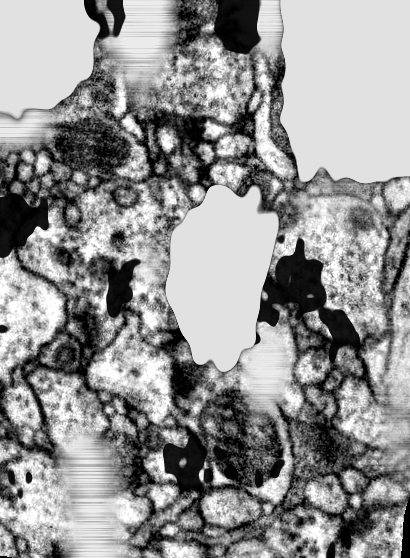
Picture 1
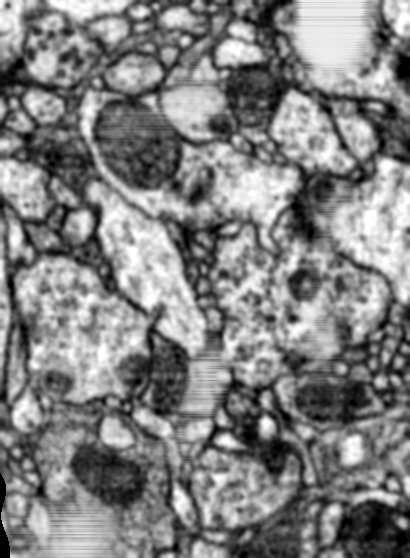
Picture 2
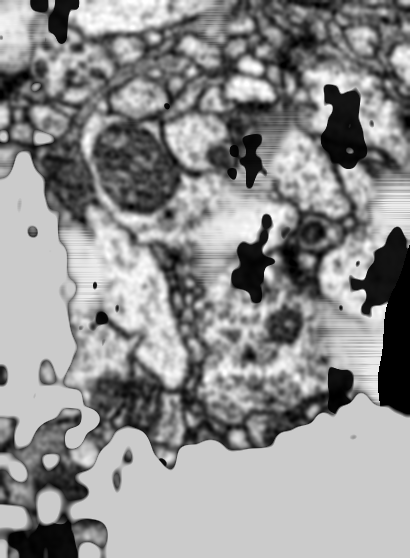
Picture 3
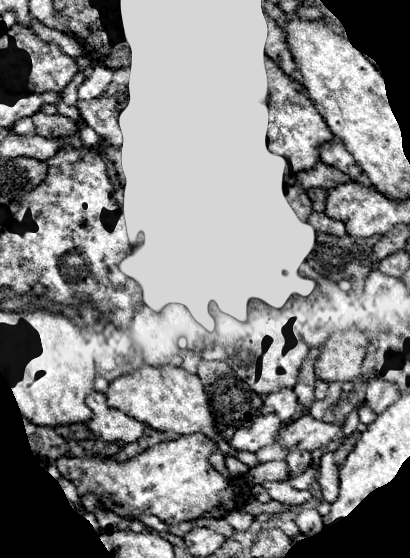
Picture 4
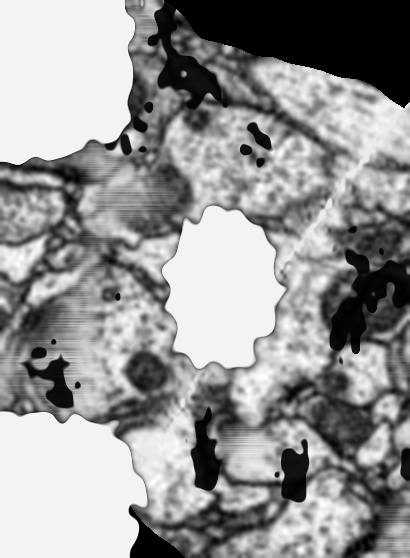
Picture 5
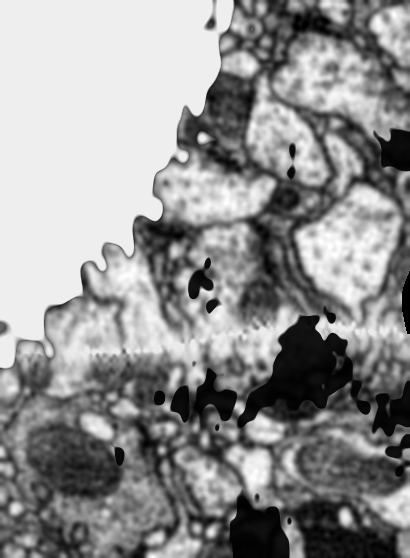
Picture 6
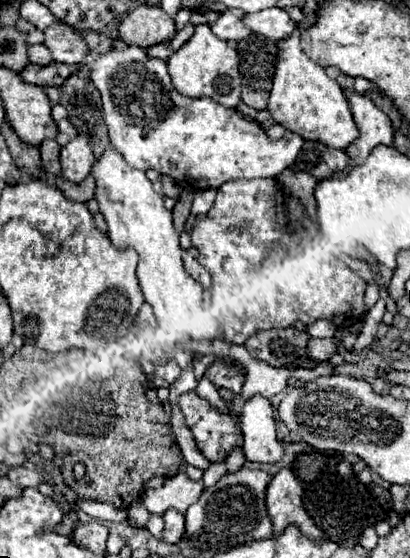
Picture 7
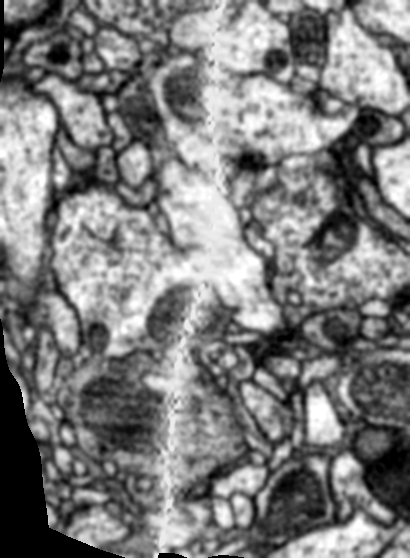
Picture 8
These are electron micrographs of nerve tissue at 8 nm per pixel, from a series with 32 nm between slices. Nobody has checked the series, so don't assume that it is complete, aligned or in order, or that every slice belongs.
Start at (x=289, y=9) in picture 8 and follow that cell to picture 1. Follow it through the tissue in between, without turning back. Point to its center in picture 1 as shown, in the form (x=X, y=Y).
(x=161, y=495)

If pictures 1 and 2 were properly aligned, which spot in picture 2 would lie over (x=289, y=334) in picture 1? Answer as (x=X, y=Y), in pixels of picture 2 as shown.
(x=107, y=254)

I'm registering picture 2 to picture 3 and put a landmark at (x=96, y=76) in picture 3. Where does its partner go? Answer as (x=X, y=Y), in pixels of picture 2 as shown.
(x=89, y=57)

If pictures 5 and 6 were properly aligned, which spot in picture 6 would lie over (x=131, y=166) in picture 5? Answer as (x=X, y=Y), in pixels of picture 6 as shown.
(x=114, y=408)

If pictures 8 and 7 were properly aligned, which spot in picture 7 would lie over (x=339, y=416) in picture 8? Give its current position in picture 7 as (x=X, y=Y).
(x=277, y=435)

